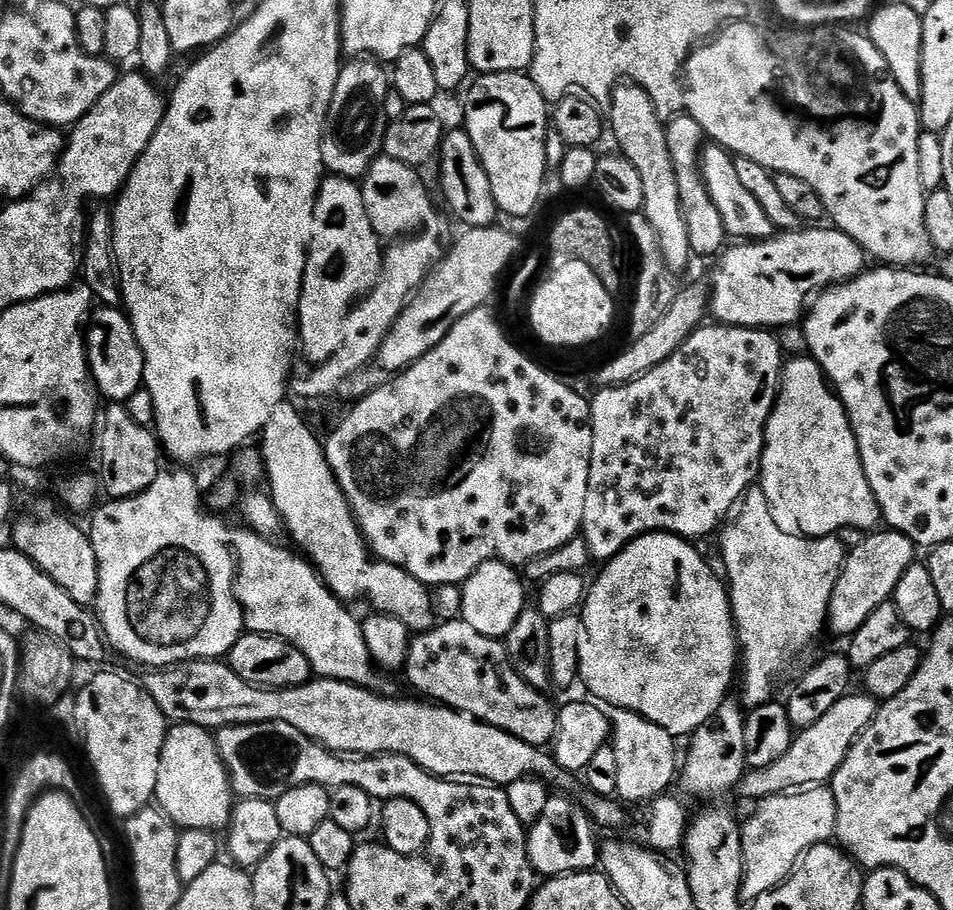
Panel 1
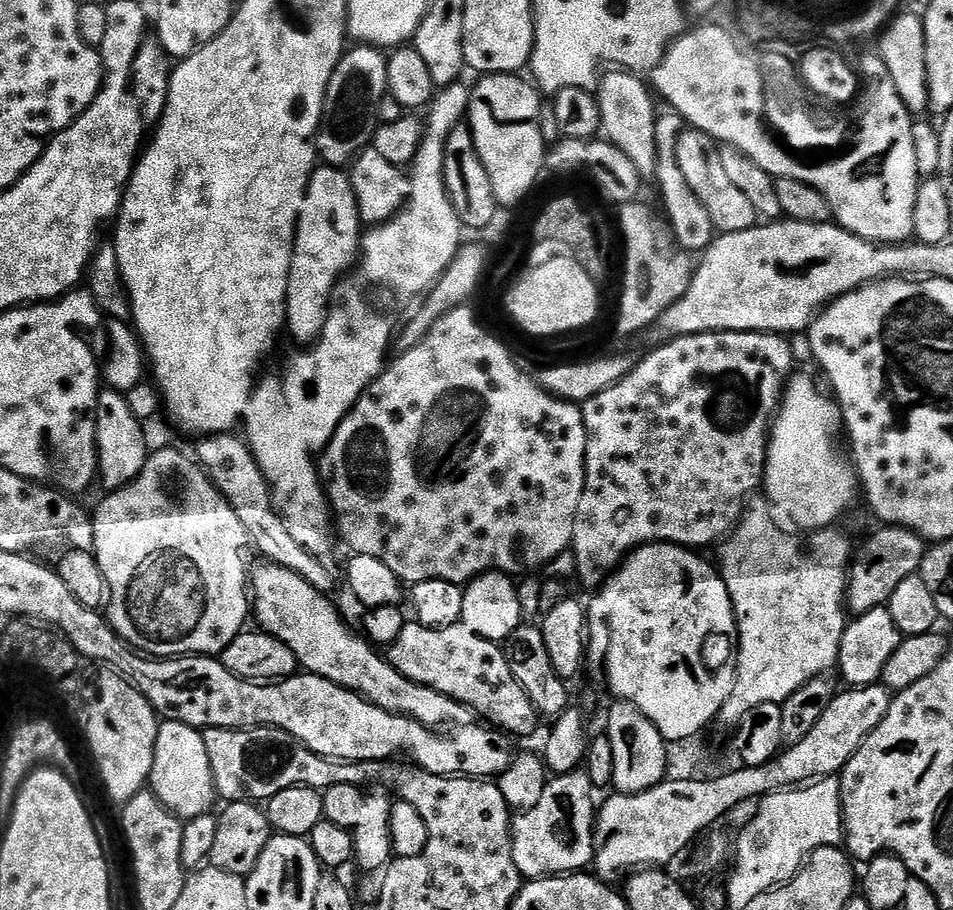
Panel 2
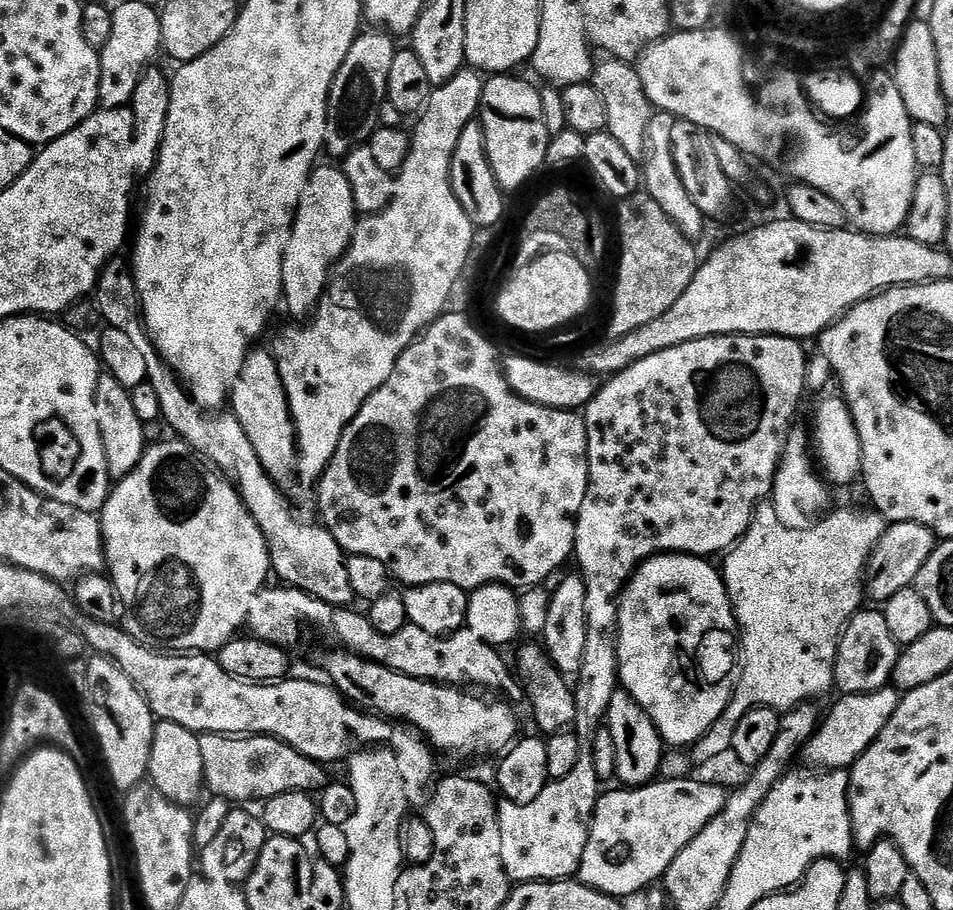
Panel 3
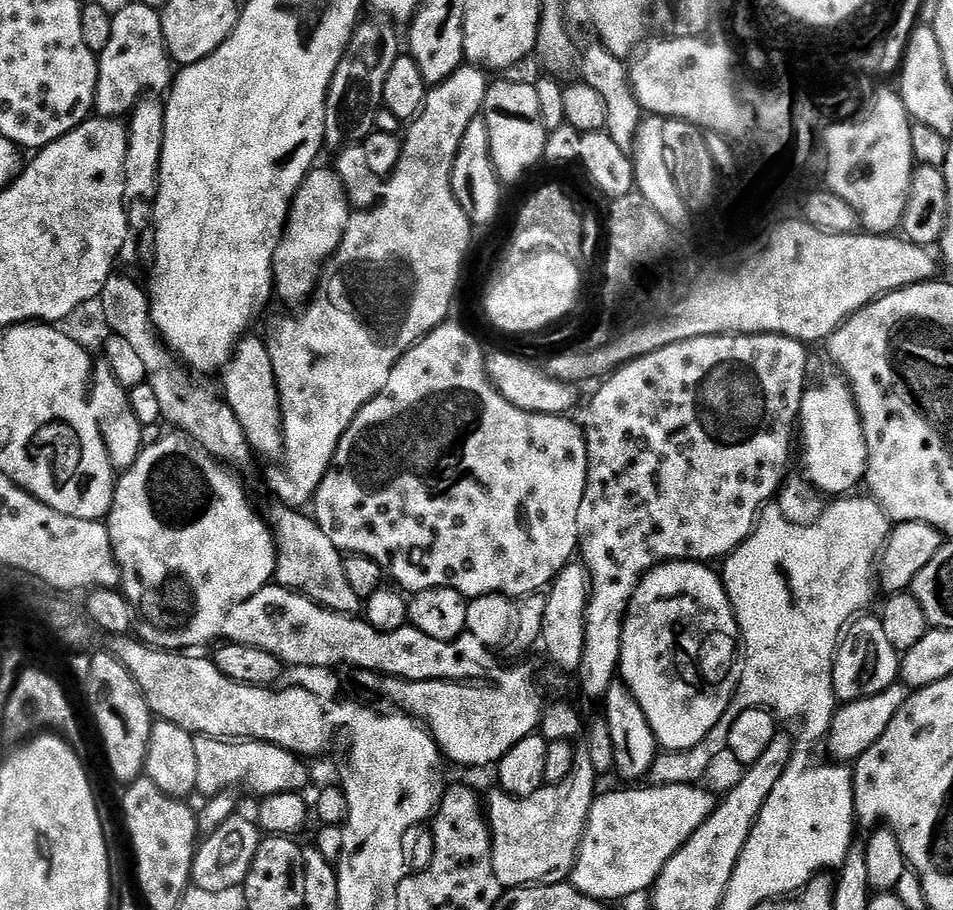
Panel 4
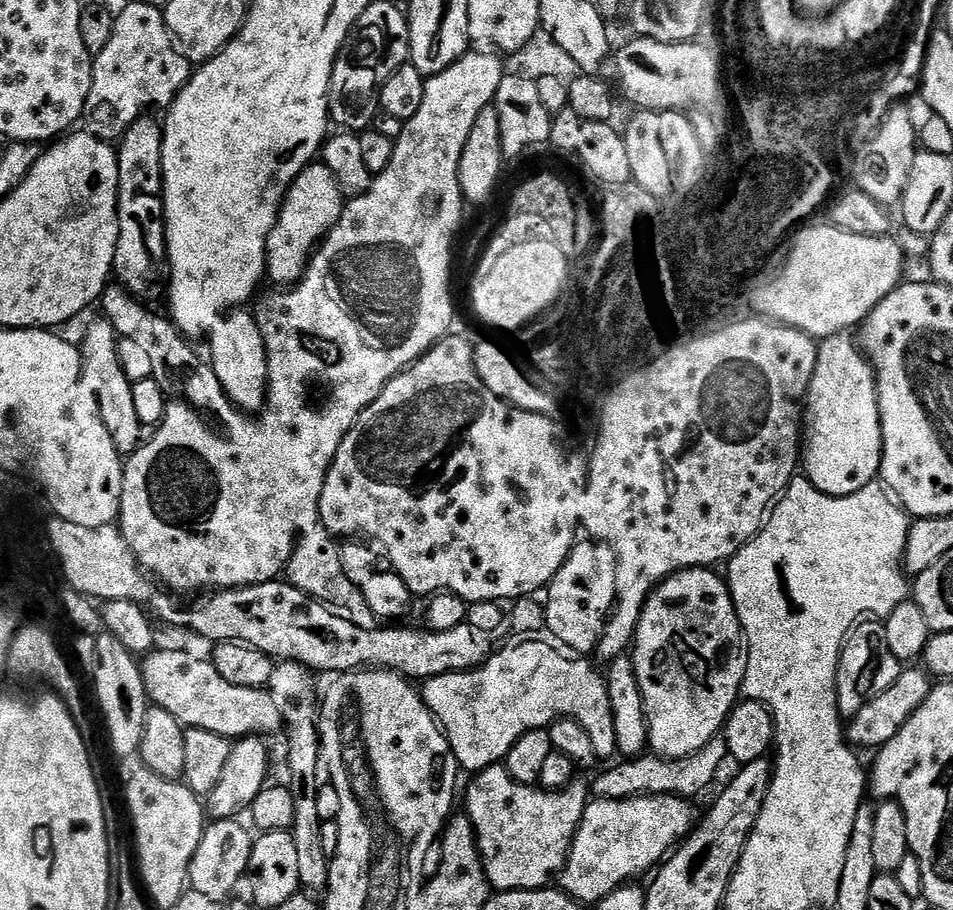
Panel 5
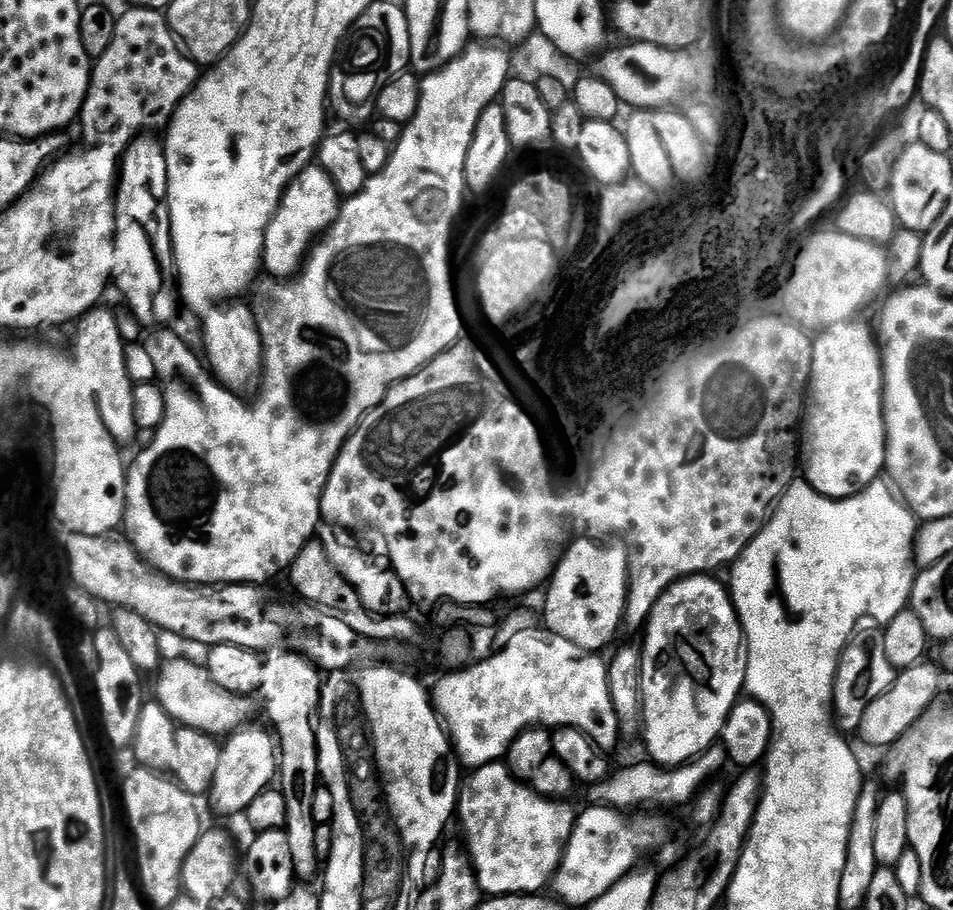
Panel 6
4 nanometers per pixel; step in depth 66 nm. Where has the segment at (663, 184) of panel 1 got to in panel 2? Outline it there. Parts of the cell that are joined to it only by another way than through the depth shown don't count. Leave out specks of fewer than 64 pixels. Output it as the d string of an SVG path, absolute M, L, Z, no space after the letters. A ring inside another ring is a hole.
M631 70L605 71L598 81L595 98L600 104L600 127L603 135L614 146L618 146L618 150L622 150L622 154L626 154L626 158L630 158L634 166L638 166L641 177L652 178L656 175L657 101L654 99L653 89L649 85L648 89L640 80L643 79Z

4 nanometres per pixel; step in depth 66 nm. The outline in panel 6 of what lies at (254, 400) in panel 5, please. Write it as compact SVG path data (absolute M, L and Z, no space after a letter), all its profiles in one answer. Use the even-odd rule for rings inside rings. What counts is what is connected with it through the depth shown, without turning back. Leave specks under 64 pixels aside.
M224 302L212 306L204 316L204 348L208 351L206 364L212 367L211 375L229 390L241 390L252 379L259 377L264 363L264 344L251 307L247 303Z

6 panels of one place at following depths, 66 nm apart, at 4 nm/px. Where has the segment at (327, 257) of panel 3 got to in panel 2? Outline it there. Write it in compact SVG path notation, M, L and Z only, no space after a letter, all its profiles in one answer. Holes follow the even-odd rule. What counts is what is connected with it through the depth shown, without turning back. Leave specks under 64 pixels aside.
M331 166L317 167L308 185L300 223L296 225L296 252L288 279L286 328L301 340L301 345L319 340L334 300L334 289L357 263L361 247L362 221L349 173Z

